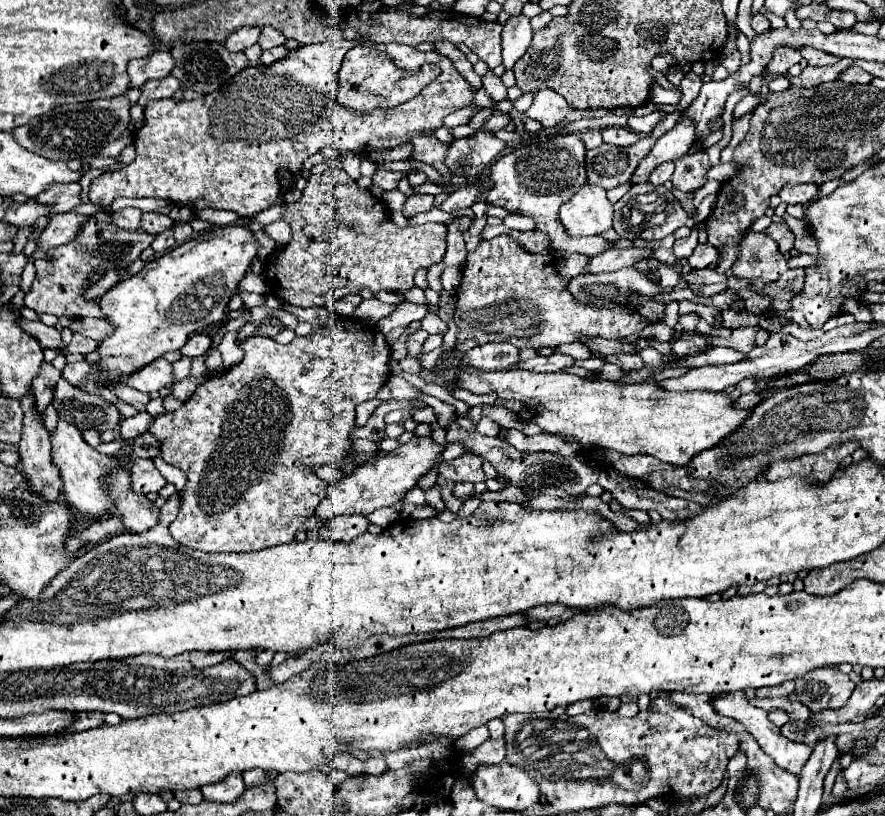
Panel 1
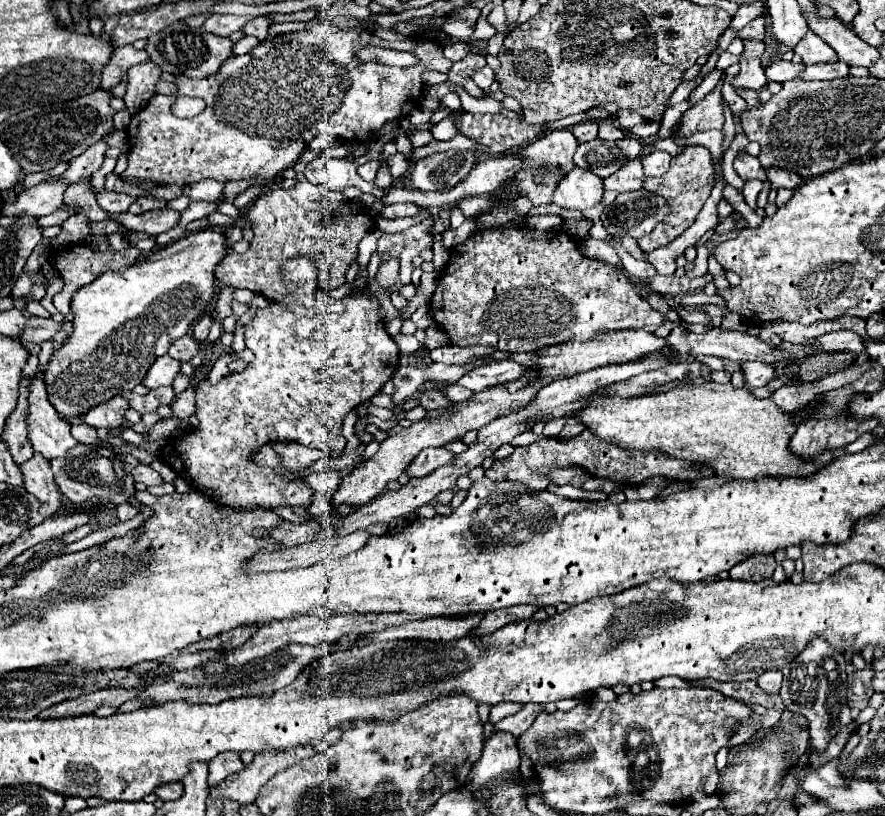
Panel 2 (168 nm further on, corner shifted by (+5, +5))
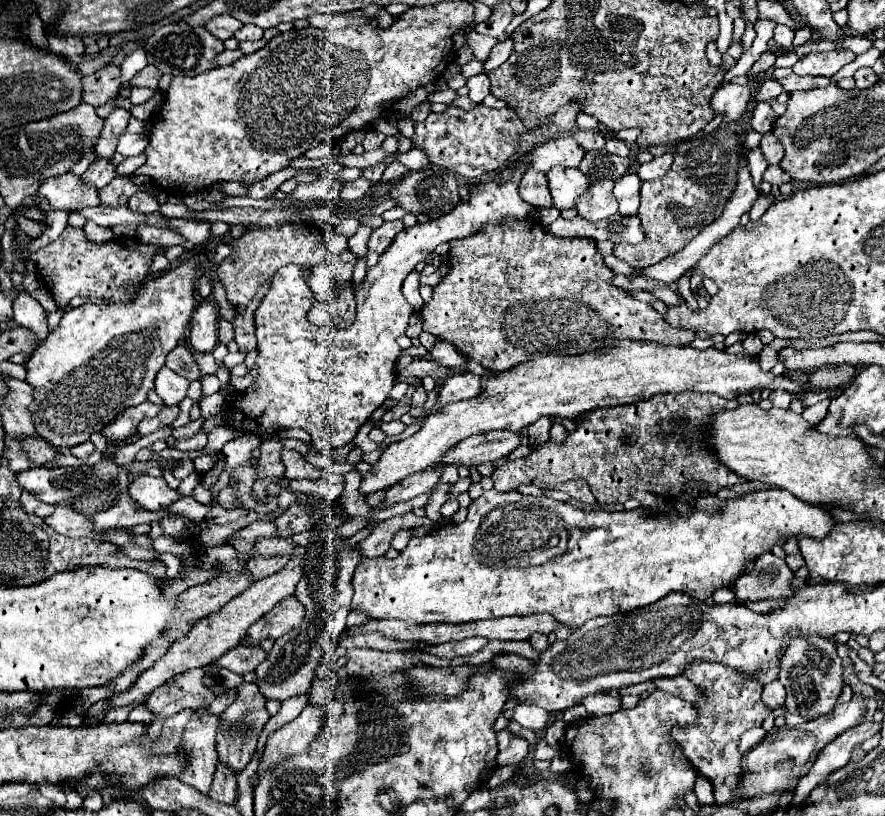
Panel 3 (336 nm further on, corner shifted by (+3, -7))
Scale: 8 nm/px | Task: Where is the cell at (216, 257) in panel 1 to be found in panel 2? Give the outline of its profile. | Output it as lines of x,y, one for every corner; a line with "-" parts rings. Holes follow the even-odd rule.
204,228
168,244
160,252
142,256
130,268
106,272
86,288
80,288
72,296
74,334
70,340
56,348
54,358
44,374
50,402
54,404
58,414
66,420
72,420
86,412
86,408
106,402
122,394
124,390
132,390
136,384
140,384
154,360
166,354
172,342
188,334
194,320
204,314
206,306
216,296
218,280
214,276
214,270
224,258
226,250
226,234

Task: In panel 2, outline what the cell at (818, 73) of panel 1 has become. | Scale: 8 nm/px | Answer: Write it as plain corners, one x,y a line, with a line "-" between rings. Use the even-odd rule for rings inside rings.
776,60
776,62
772,62
772,64
766,68
766,78
768,78
768,80
776,80
776,82
786,82
786,80
800,78
802,70
804,70
802,64

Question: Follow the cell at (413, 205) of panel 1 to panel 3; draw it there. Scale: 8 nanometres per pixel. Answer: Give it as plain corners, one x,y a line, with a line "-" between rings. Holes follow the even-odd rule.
394,220
394,222
384,222
382,226
374,228
372,234
370,234
370,240
368,240
368,248
382,254
384,248
388,248
388,244
396,238
396,234
402,230
402,222
400,220

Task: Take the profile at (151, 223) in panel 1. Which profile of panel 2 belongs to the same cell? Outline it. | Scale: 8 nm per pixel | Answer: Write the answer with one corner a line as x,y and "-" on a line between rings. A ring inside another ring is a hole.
142,196
142,198
136,198
136,202
130,206
130,212
132,214
144,214
150,210
160,210
160,208
166,208
166,202
160,202
152,196

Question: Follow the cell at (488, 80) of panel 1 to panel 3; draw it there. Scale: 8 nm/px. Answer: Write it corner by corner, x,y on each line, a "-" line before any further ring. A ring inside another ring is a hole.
478,74
478,76
472,76
468,78
468,90
470,90
470,100
474,104
480,104
488,94
490,94
490,82
488,82
488,76
486,74

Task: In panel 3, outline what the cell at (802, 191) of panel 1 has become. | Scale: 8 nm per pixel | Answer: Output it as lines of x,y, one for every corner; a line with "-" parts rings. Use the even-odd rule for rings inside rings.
768,166
764,172
764,180
770,182
772,186
780,186
784,182
790,182
790,176
780,166

